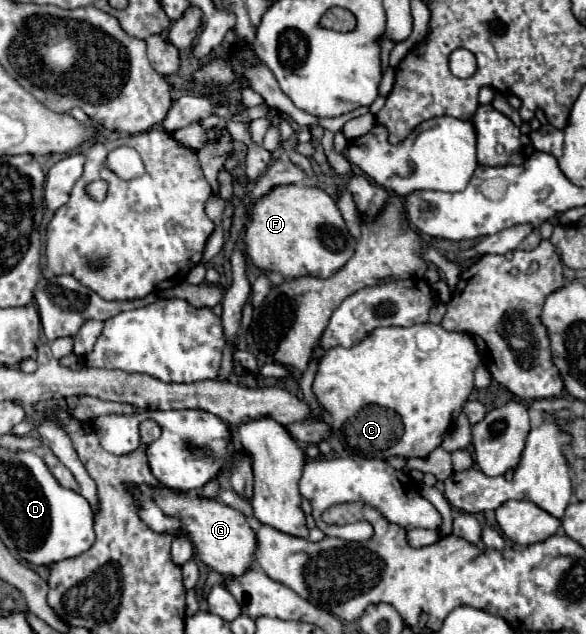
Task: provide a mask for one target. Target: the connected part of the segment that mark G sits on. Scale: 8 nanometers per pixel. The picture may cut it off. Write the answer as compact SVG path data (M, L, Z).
M133 485L129 487L139 517L155 533L169 533L173 537L187 535L193 543L197 557L221 575L243 575L253 565L255 555L255 533L247 525L243 513L219 503L217 499L207 499L191 491L173 491L167 487Z

